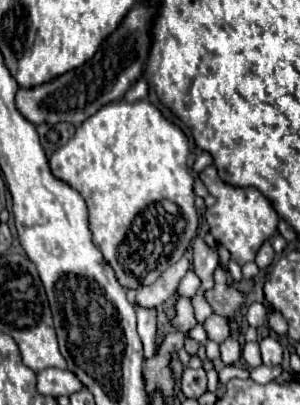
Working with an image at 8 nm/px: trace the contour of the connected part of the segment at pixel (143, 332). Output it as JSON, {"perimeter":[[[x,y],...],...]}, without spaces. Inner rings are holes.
{"perimeter":[[[134,304],[134,306],[136,306],[136,314],[138,314],[138,336],[144,344],[144,360],[148,360],[156,352],[156,316],[158,316],[158,310],[156,308],[142,308],[138,304]]]}

